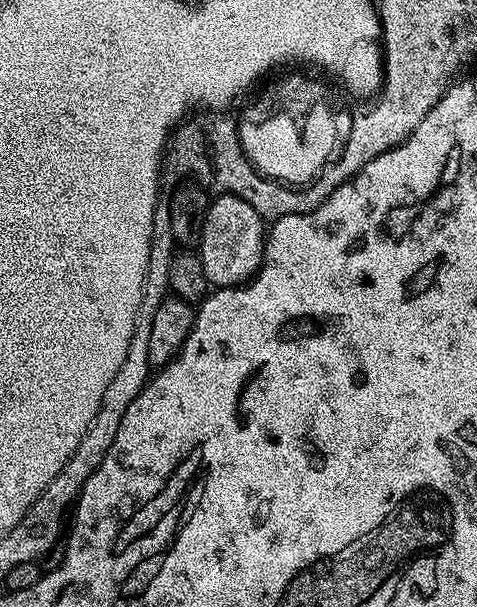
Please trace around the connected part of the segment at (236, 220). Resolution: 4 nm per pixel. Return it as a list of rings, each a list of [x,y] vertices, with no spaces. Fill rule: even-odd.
[[[220,194],[209,203],[204,212],[204,225],[200,231],[198,255],[202,270],[213,289],[235,288],[237,284],[246,284],[255,276],[264,260],[264,242],[266,224],[246,202],[237,196]]]

